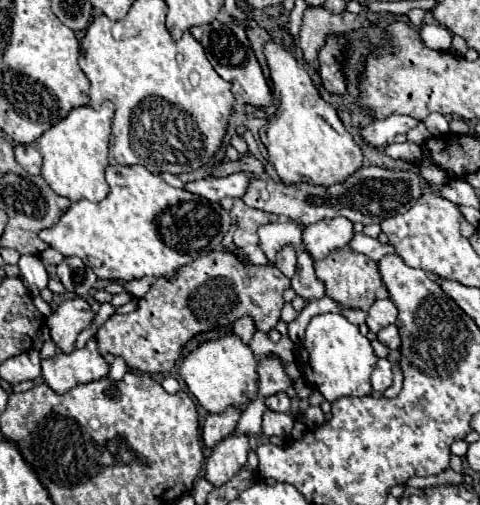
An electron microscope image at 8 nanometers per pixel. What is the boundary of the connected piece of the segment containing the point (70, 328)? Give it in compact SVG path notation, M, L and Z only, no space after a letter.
M82 298L62 302L46 322L50 328L50 338L56 344L58 352L74 352L78 334L92 324L94 316L96 314L90 310L90 304Z

